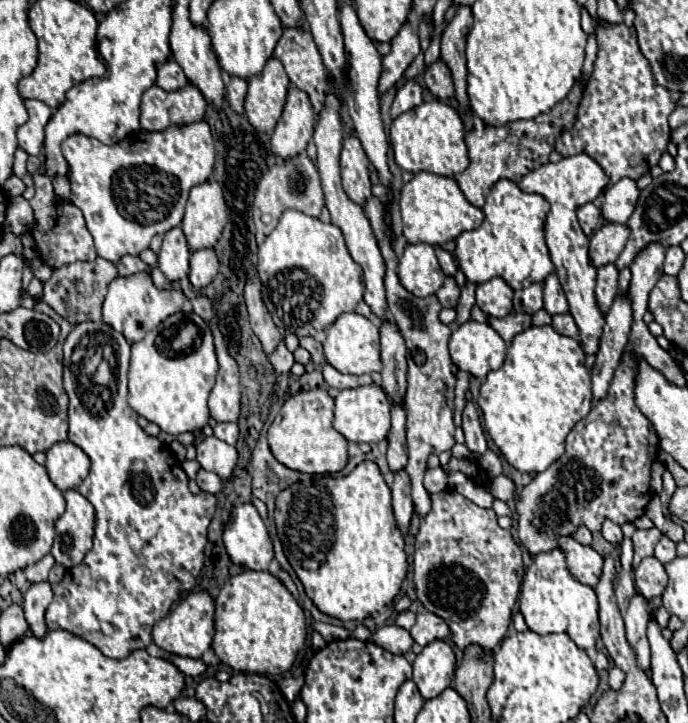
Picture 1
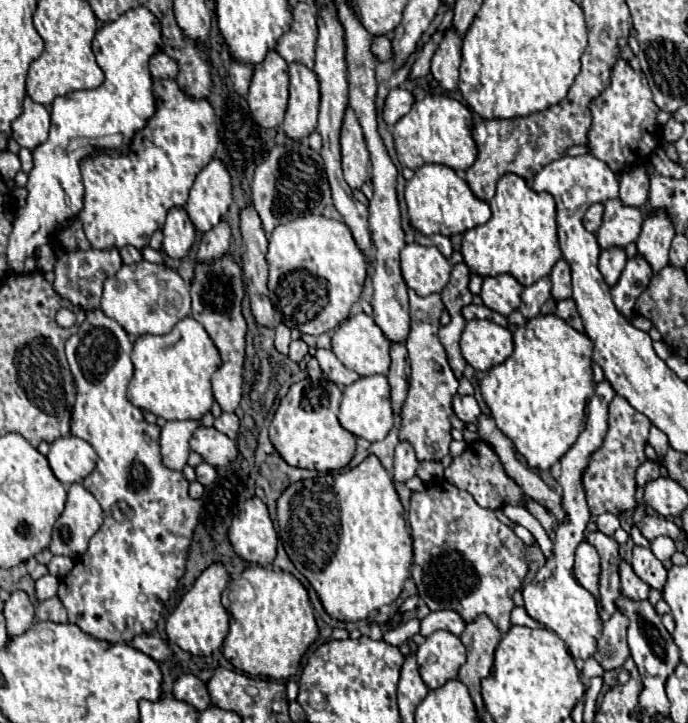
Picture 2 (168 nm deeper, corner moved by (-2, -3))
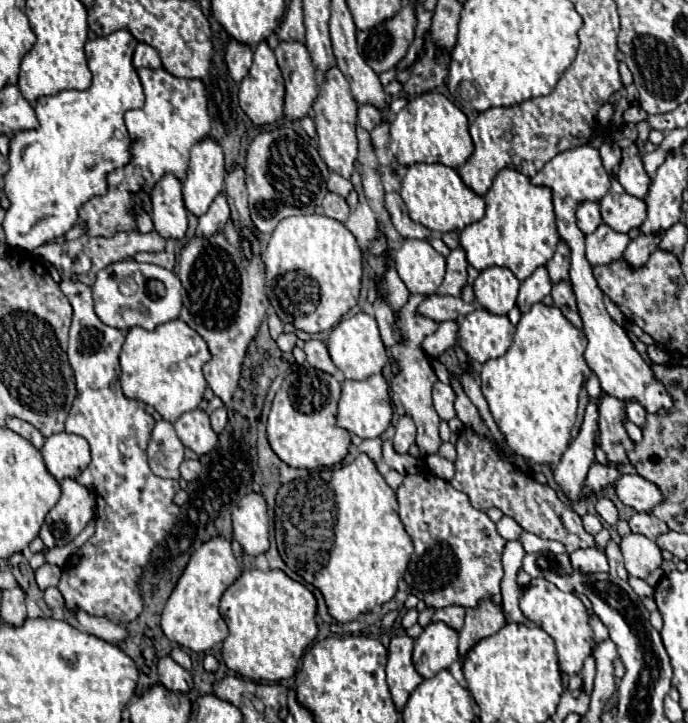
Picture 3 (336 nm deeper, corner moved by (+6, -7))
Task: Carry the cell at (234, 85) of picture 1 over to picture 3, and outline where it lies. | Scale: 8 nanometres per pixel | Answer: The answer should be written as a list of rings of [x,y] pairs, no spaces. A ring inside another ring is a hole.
[[[235,40],[229,42],[227,52],[225,52],[225,62],[227,62],[229,76],[231,76],[235,82],[241,82],[241,80],[249,74],[251,60],[253,60],[253,50],[251,50],[249,46],[239,44],[239,42],[235,42]]]

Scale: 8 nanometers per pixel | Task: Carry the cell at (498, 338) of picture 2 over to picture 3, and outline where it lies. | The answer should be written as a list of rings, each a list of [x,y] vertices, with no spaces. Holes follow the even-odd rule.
[[[487,310],[467,314],[459,324],[459,346],[475,362],[485,364],[491,358],[503,356],[513,342],[515,326],[507,316],[497,316]]]

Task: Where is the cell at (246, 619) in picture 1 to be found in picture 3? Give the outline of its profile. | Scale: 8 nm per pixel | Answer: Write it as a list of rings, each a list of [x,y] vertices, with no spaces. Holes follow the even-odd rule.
[[[243,570],[243,574],[223,592],[219,606],[219,612],[229,626],[229,636],[221,650],[225,666],[251,680],[279,682],[291,678],[303,652],[317,636],[315,610],[317,600],[311,590],[291,580],[283,570]]]

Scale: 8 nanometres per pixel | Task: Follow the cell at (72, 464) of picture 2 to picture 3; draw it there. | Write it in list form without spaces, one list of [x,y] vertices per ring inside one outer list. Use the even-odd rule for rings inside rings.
[[[67,432],[49,436],[41,448],[41,456],[49,474],[57,482],[65,478],[77,478],[91,462],[87,440]]]

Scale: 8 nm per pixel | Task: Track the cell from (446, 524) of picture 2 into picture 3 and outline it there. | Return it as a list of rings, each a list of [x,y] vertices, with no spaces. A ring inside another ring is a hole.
[[[423,470],[405,476],[397,500],[399,518],[415,546],[405,572],[411,594],[435,610],[447,606],[475,608],[481,600],[501,602],[501,554],[507,542],[497,534],[493,520],[471,506],[467,494]]]

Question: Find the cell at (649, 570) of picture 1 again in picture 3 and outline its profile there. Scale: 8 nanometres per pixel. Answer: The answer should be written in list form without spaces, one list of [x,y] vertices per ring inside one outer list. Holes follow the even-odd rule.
[[[641,534],[623,536],[621,552],[623,552],[625,568],[627,568],[629,576],[635,576],[641,580],[645,580],[663,562],[659,546]]]

